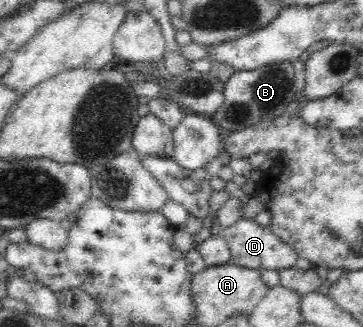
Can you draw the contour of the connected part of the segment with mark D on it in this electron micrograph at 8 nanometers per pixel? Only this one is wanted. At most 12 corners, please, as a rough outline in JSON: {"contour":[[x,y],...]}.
{"contour":[[242,217],[221,232],[235,265],[277,270],[299,255],[269,226]]}

